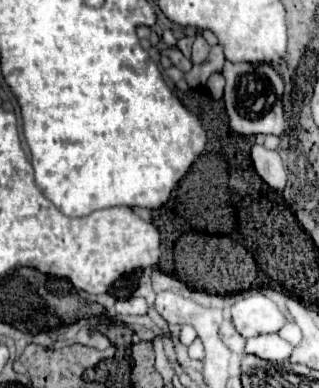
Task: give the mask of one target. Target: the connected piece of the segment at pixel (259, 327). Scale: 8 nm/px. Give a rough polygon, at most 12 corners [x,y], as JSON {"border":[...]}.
{"border":[[256,290],[240,294],[230,314],[244,338],[276,334],[286,316]]}

